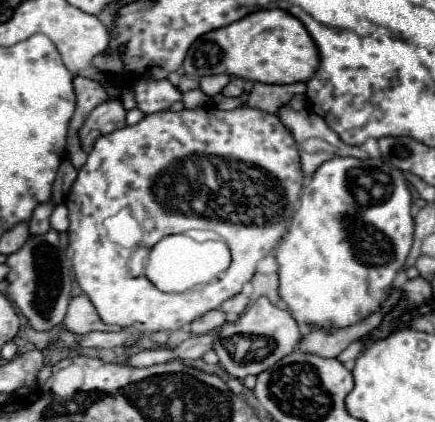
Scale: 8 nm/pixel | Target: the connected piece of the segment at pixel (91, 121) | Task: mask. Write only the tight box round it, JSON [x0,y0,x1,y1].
[79,100,125,140]

